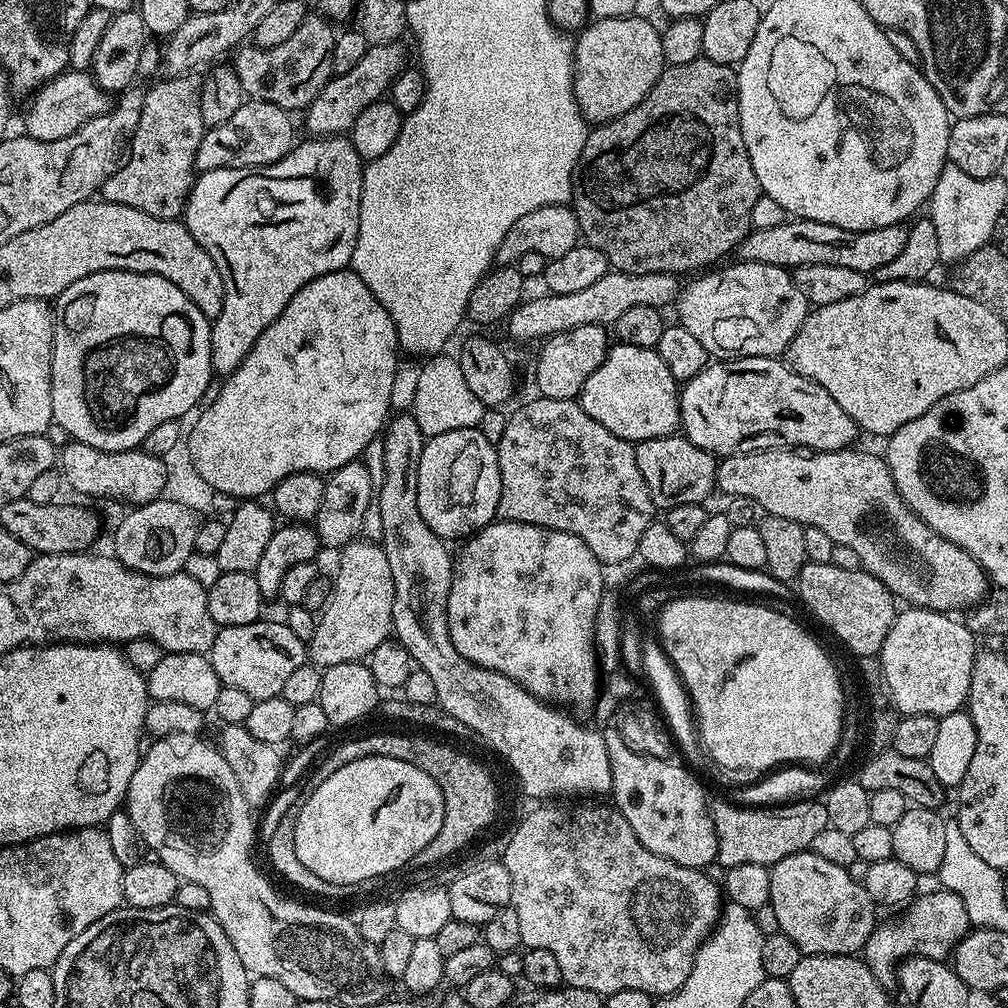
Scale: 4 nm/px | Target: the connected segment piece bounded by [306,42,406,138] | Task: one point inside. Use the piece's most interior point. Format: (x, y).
(333, 111)

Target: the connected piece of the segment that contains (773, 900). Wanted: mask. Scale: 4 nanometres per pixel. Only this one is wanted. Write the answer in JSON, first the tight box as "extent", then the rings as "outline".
{"extent":[768,850,878,956],"outline":[[[811,850],[795,852],[782,858],[782,862],[771,865],[768,902],[774,906],[780,932],[786,934],[786,938],[790,938],[790,942],[794,942],[794,946],[798,946],[798,950],[805,956],[850,956],[859,953],[878,923],[877,905],[872,903],[870,894],[866,894],[864,885],[854,882],[846,868],[834,866],[834,862],[829,862],[826,858],[818,858],[818,854]]]}

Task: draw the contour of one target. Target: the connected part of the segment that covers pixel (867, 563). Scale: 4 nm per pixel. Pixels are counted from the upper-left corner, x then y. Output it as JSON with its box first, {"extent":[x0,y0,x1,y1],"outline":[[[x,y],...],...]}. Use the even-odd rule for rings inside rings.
{"extent":[716,446,990,614],"outline":[[[849,446],[840,448],[836,452],[813,451],[811,454],[805,454],[803,451],[789,450],[787,448],[763,448],[757,452],[743,452],[733,456],[725,456],[716,465],[716,488],[719,491],[724,491],[725,497],[728,498],[734,496],[754,498],[754,502],[758,502],[758,506],[762,506],[762,510],[767,515],[777,516],[778,518],[790,518],[790,522],[798,522],[804,525],[805,528],[817,528],[824,531],[836,545],[850,546],[850,550],[855,550],[858,553],[860,568],[874,578],[878,578],[878,582],[885,584],[893,596],[901,601],[908,600],[904,602],[907,602],[909,605],[917,608],[929,608],[935,612],[956,614],[959,613],[959,608],[967,610],[981,603],[989,595],[987,592],[988,588],[990,589],[990,581],[988,575],[982,570],[980,563],[970,554],[966,554],[966,550],[954,546],[954,542],[950,542],[946,538],[942,538],[934,530],[930,530],[930,526],[926,526],[926,522],[922,522],[922,518],[918,518],[918,514],[914,514],[910,510],[910,506],[896,489],[892,472],[888,468],[888,461],[883,455],[875,456],[872,452],[855,452],[856,450],[855,447]]]}

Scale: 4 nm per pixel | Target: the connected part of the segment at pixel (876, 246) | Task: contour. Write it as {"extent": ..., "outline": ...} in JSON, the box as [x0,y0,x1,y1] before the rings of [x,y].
{"extent":[738,218,908,274],"outline":[[[788,218],[773,228],[758,228],[749,232],[746,239],[740,243],[738,256],[741,261],[753,260],[789,270],[803,268],[806,264],[829,264],[847,266],[850,270],[865,274],[875,274],[906,247],[907,237],[908,228],[904,224],[891,224],[878,230],[855,232],[813,220]]]}

